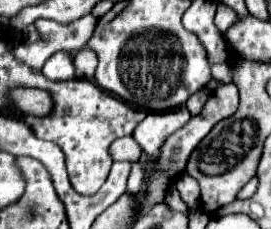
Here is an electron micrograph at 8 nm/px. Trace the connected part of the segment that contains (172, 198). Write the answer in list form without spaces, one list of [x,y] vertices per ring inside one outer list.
[[[173,186],[167,190],[165,202],[167,202],[167,206],[169,206],[169,208],[173,208],[173,210],[179,210],[179,212],[187,212],[187,206],[185,206],[185,204],[179,200],[179,192],[177,192]]]

